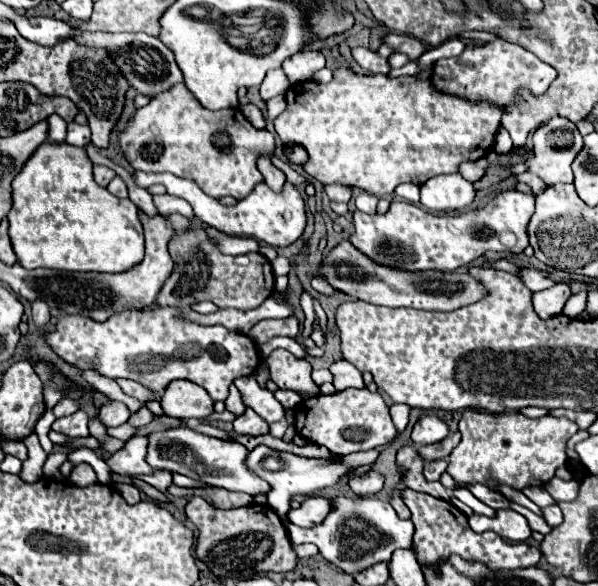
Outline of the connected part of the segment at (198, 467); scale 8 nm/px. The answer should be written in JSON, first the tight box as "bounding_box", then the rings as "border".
{"bounding_box":[146,426,268,494],"border":[[[186,426],[174,428],[174,430],[152,432],[146,438],[148,438],[148,456],[150,456],[148,464],[152,464],[152,468],[180,472],[184,476],[202,480],[210,486],[238,490],[238,492],[246,492],[246,494],[258,494],[258,492],[268,490],[268,484],[264,484],[264,480],[260,480],[258,476],[252,476],[252,472],[248,472],[248,468],[244,468],[244,456],[248,454],[248,450],[240,442],[212,438],[206,434],[194,432]]]}

